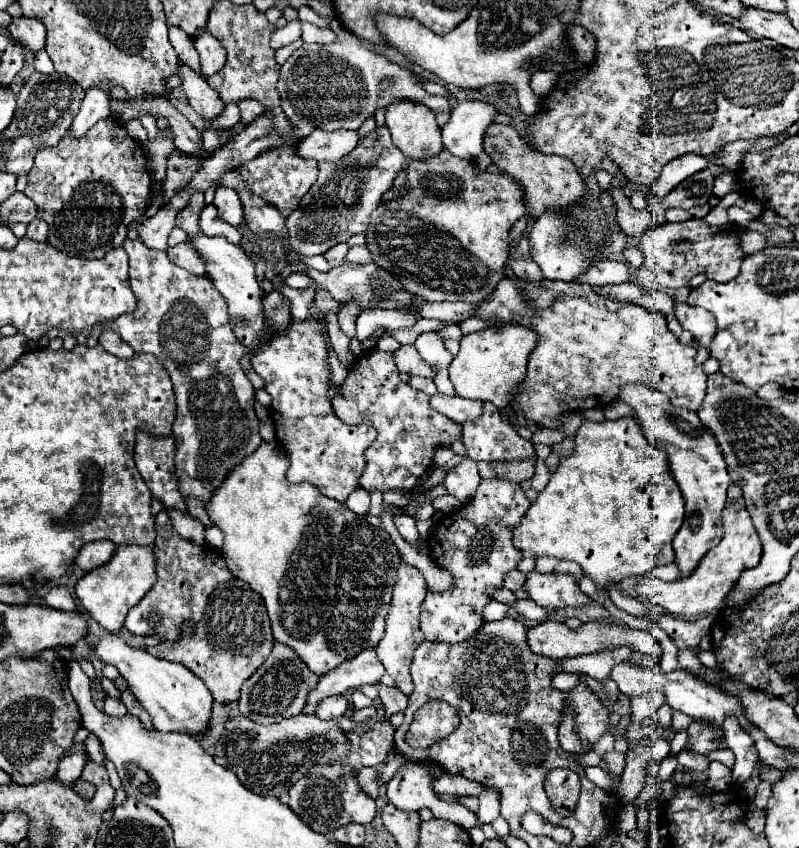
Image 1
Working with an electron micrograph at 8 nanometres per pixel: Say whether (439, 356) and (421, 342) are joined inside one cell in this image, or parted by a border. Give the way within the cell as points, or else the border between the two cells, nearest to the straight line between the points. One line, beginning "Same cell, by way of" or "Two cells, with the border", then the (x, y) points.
Same cell, by way of (430, 350)

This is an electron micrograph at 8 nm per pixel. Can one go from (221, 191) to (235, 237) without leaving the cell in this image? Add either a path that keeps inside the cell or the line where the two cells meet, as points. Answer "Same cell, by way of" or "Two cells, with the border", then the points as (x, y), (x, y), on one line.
Two cells, with the border (213, 203), (218, 209), (218, 216), (223, 218), (228, 224), (238, 228)

